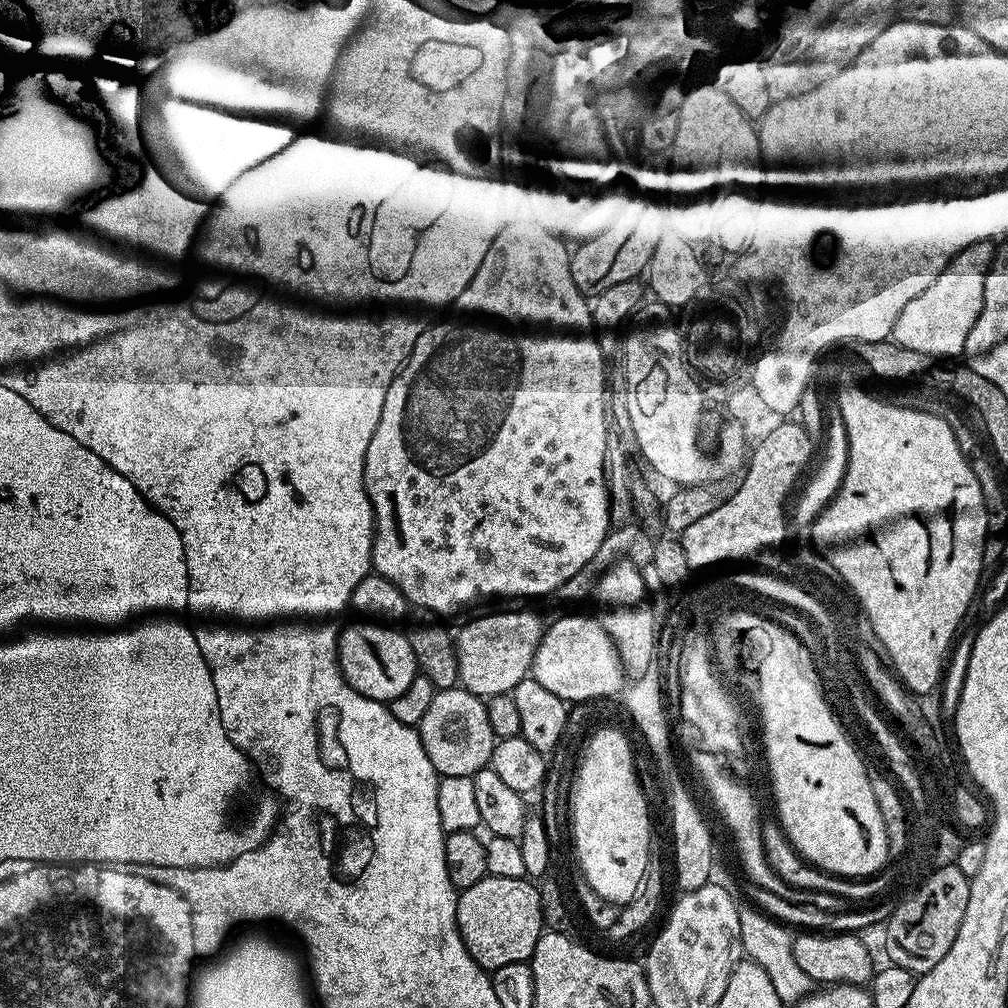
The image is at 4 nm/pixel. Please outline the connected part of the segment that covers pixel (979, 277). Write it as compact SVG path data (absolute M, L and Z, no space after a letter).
M991 243L975 244L958 253L946 266L946 270L942 270L942 274L938 274L938 278L934 278L932 285L922 294L918 294L918 298L914 298L914 302L907 304L906 310L902 310L902 314L898 314L898 322L894 322L892 327L891 343L896 343L897 349L908 354L917 352L920 356L959 357L966 346L966 338L982 310L982 290L986 286L986 274L988 267L992 265L993 255L994 248Z

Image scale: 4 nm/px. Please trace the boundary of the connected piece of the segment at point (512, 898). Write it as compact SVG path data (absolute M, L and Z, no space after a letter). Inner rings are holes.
M483 876L457 895L456 921L466 950L486 970L531 961L538 938L546 931L540 889L528 878Z

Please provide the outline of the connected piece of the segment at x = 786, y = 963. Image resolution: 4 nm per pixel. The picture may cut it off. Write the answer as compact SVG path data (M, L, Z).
M743 898L737 899L736 909L738 910L738 930L740 931L739 951L741 953L744 951L743 955L747 959L762 966L762 970L766 970L771 984L774 985L774 990L778 993L778 998L785 1006L796 1005L813 991L814 982L810 978L810 974L805 974L794 959L794 950L792 949L794 932Z

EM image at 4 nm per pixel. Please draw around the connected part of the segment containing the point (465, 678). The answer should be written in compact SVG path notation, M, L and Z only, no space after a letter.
M492 612L489 616L480 616L455 633L456 657L460 667L459 687L473 692L475 696L489 698L496 695L511 694L518 682L529 679L540 640L546 631L545 621L540 621L532 612Z

